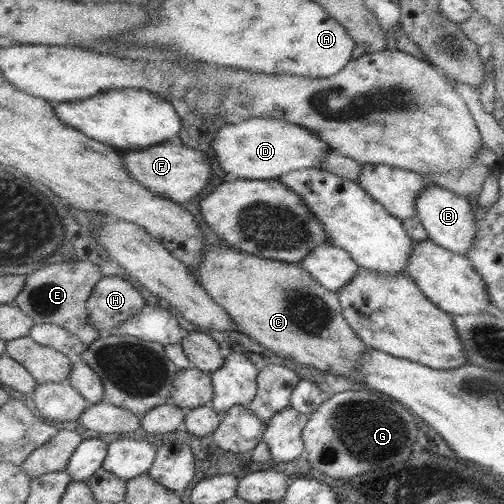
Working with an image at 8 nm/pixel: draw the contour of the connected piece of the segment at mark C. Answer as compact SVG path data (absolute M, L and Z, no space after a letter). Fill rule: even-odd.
M211 246L211 250L202 255L202 265L191 271L206 287L214 301L230 314L243 336L254 338L261 347L277 352L277 356L282 358L299 362L301 365L307 364L317 371L332 373L340 378L356 376L362 368L362 358L369 346L347 322L338 293L324 287L299 263L263 258L238 251L233 246Z

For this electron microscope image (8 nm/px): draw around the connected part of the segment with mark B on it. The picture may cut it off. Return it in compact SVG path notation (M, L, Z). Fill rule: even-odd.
M429 184L418 198L417 209L418 218L433 242L465 256L475 250L474 242L478 241L478 217L474 213L474 207L469 204L469 199L452 190Z

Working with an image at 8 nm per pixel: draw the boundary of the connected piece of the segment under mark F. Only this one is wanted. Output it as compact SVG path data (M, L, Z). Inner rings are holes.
M150 146L140 151L121 151L125 153L126 169L133 174L139 182L142 182L149 190L162 194L165 198L182 203L185 200L195 198L205 190L209 184L209 178L213 176L211 158L199 150L187 148L187 146Z

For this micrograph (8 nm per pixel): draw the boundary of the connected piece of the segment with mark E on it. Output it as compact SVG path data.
M65 262L65 264L51 264L43 266L43 270L27 272L28 281L13 304L21 307L25 314L31 315L36 324L51 323L62 326L76 334L84 343L92 345L104 335L90 321L88 301L98 282L105 274L101 274L101 268L93 262Z

